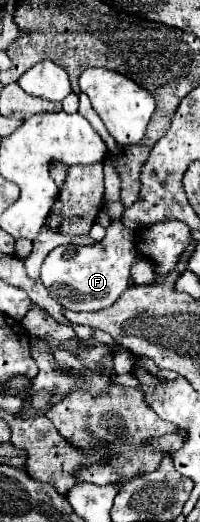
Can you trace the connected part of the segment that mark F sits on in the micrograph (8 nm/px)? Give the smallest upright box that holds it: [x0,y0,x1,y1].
[41,156,137,312]

